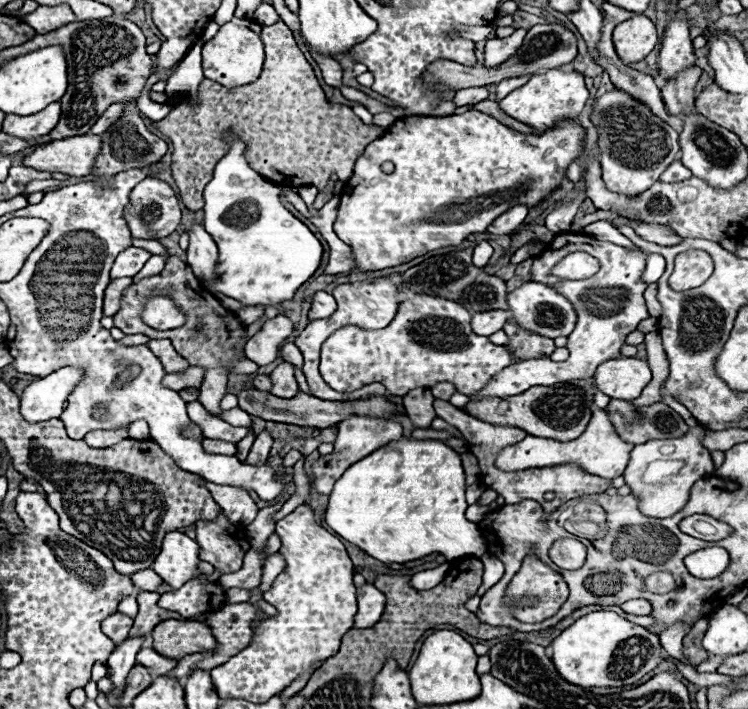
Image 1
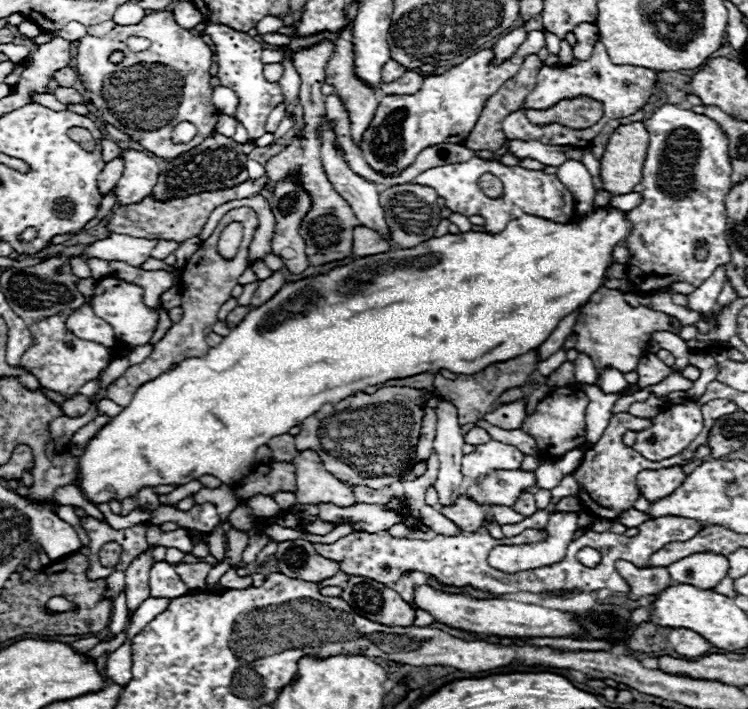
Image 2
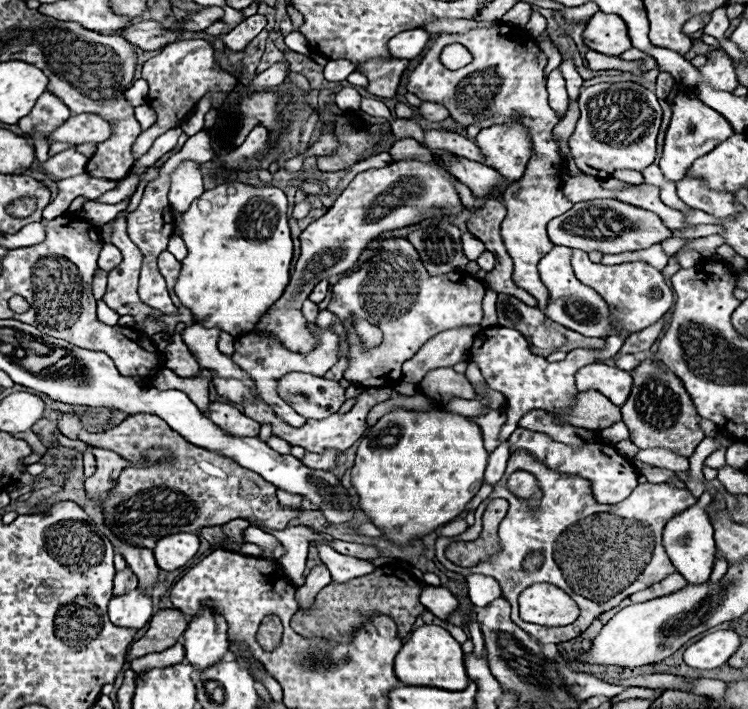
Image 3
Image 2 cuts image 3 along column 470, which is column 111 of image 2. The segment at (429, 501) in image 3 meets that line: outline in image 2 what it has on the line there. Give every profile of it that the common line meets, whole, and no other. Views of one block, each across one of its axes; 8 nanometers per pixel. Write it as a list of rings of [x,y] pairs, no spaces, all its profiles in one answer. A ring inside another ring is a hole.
[[[566,160],[564,164],[558,166],[556,176],[570,188],[576,200],[576,214],[588,214],[580,222],[574,224],[554,224],[544,218],[534,218],[534,216],[522,216],[518,220],[512,220],[500,234],[486,234],[486,232],[462,232],[462,234],[446,234],[442,238],[432,238],[426,240],[424,244],[418,244],[416,248],[392,248],[388,252],[376,254],[376,256],[364,256],[364,258],[348,258],[342,266],[332,268],[326,274],[314,274],[300,278],[296,282],[286,282],[268,302],[262,306],[250,310],[250,314],[230,330],[228,336],[216,346],[210,348],[204,356],[198,358],[188,358],[176,364],[172,370],[160,374],[152,382],[142,384],[142,388],[134,394],[134,400],[130,406],[126,406],[118,416],[112,418],[98,434],[96,438],[88,444],[86,452],[80,456],[80,474],[78,478],[82,484],[78,486],[80,492],[90,500],[90,502],[110,502],[112,498],[124,500],[128,496],[134,496],[142,486],[158,486],[158,484],[178,484],[184,486],[190,480],[198,480],[202,474],[216,476],[224,484],[236,484],[236,480],[244,478],[250,468],[256,464],[254,454],[256,448],[268,444],[274,436],[286,434],[290,428],[296,424],[302,424],[308,416],[312,416],[322,404],[338,404],[340,400],[354,396],[356,392],[362,392],[366,386],[374,386],[386,380],[394,378],[408,378],[416,376],[422,372],[430,370],[440,370],[446,368],[456,374],[464,372],[480,372],[480,368],[486,368],[488,364],[494,364],[496,360],[510,360],[512,356],[520,356],[520,352],[530,352],[532,348],[538,348],[550,332],[556,330],[562,318],[566,318],[570,312],[574,312],[578,306],[586,304],[592,292],[596,292],[602,282],[604,282],[604,272],[612,264],[612,250],[618,246],[622,240],[628,238],[632,224],[624,218],[624,212],[606,212],[604,208],[598,212],[592,210],[594,202],[594,186],[592,186],[592,176],[586,170],[586,166],[580,160]]]

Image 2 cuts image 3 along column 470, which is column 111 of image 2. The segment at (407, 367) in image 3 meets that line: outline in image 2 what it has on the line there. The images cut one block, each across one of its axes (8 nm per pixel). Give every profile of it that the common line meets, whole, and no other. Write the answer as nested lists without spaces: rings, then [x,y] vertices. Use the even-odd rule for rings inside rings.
[[[84,304],[80,310],[72,312],[66,318],[66,328],[84,340],[96,340],[96,342],[102,342],[104,346],[114,346],[114,342],[116,342],[116,334],[112,330],[112,326],[108,322],[100,320],[92,312],[90,304]]]

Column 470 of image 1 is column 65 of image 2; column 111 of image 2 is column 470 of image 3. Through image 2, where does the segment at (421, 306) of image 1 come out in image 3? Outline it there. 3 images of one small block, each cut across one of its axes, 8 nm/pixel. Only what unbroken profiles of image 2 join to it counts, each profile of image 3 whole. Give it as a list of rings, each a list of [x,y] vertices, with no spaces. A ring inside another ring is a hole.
[[[484,328],[484,334],[478,336],[478,340],[474,340],[474,346],[468,352],[468,360],[474,362],[484,378],[488,380],[488,384],[492,388],[496,388],[498,392],[504,392],[504,396],[508,396],[508,420],[500,430],[498,436],[498,444],[504,444],[510,434],[518,428],[520,418],[530,412],[530,410],[566,410],[572,404],[572,396],[576,394],[576,386],[574,386],[574,374],[578,368],[598,362],[598,358],[610,358],[614,354],[620,352],[622,344],[624,344],[626,336],[608,336],[606,340],[606,348],[602,348],[600,352],[596,350],[588,350],[588,348],[576,348],[572,352],[568,352],[566,360],[562,362],[548,362],[542,356],[536,356],[530,352],[530,346],[526,342],[526,338],[516,332],[514,328]]]

